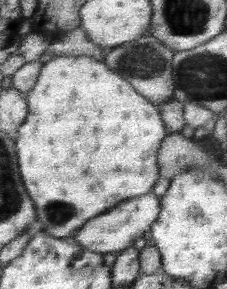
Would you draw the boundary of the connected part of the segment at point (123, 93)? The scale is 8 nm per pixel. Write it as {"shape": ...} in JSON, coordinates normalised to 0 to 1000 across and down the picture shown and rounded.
{"shape":[[[242,194],[189,232],[185,260],[145,315],[119,325],[132,349],[132,398],[115,426],[84,453],[84,543],[97,612],[106,616],[137,678],[154,678],[154,706],[172,706],[167,761],[194,775],[194,799],[260,824],[335,817],[396,761],[489,730],[498,720],[542,706],[551,692],[639,678],[674,668],[683,644],[700,637],[714,612],[714,574],[700,567],[700,529],[718,495],[736,481],[736,433],[714,381],[683,353],[630,322],[617,322],[573,277],[507,242],[489,242],[463,215],[419,208],[401,194]]]}

